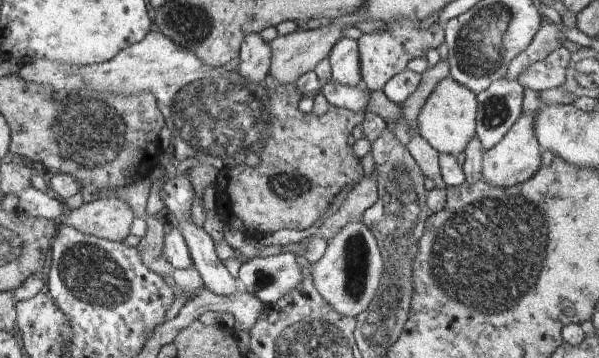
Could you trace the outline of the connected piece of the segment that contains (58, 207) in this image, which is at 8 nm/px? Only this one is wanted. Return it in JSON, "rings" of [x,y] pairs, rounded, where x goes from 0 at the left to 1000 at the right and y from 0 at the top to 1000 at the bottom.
{"rings":[[[52,520],[43,522],[28,547],[28,561],[28,587],[60,609],[90,612],[95,617],[109,589],[104,564],[90,545],[85,539],[77,542],[73,534],[62,534]]]}

